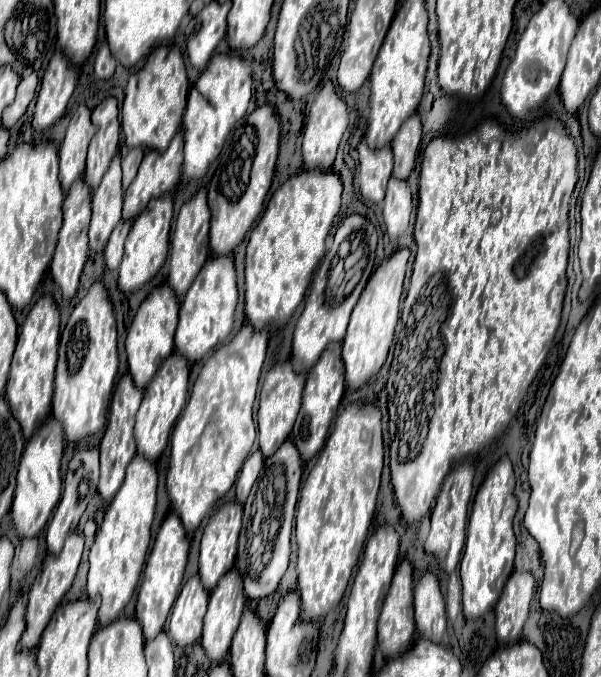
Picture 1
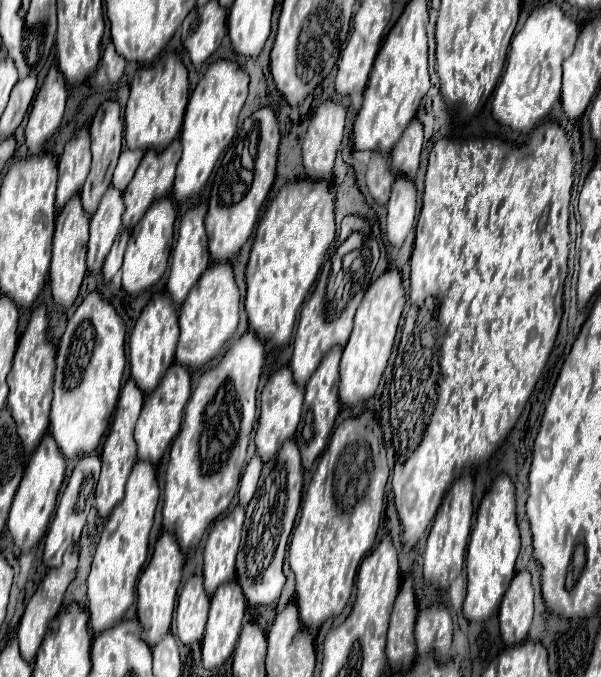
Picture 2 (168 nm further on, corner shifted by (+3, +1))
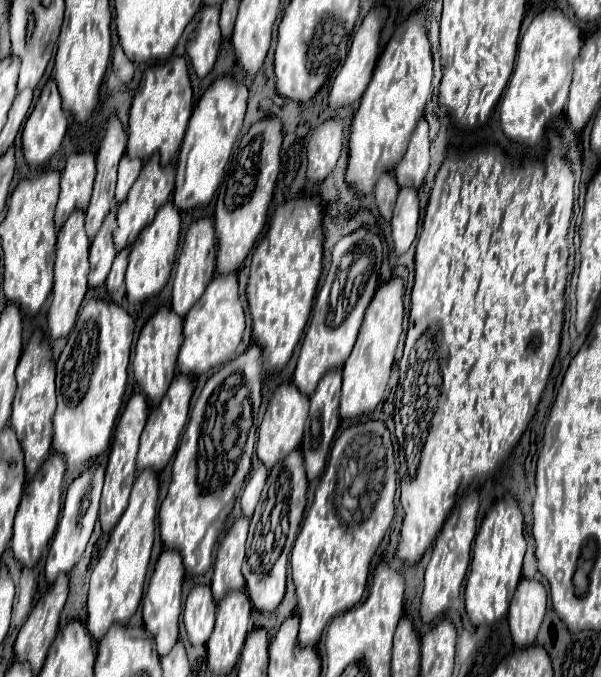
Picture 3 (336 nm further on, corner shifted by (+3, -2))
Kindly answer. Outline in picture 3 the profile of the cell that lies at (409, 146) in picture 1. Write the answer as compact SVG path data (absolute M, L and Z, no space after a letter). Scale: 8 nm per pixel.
M420 119L416 125L408 151L404 159L396 167L396 181L400 187L414 187L418 189L426 177L430 165L430 139L428 139L428 123Z

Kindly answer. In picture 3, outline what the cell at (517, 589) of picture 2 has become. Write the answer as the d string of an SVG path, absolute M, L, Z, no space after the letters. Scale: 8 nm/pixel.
M520 581L508 611L510 633L516 648L528 647L536 641L538 629L546 615L546 599L546 587L540 581Z

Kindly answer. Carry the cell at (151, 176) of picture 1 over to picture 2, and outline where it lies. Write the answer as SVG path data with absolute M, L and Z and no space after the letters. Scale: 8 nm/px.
M178 138L168 148L164 148L162 152L148 150L144 154L144 158L140 162L140 168L136 170L136 176L132 178L132 184L128 184L128 188L124 192L124 206L126 206L126 212L122 216L122 226L124 228L132 230L138 224L138 220L144 216L144 212L148 210L148 206L150 206L152 200L170 194L178 160L180 160L180 140Z

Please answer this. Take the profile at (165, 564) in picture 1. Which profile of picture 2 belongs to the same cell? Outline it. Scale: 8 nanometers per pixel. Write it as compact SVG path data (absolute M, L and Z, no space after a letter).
M164 532L158 538L158 542L154 546L154 554L138 580L138 620L144 628L144 640L150 646L160 642L162 636L170 630L176 592L178 592L178 586L182 580L182 566L184 566L184 554L178 546L176 536L172 536L172 532Z

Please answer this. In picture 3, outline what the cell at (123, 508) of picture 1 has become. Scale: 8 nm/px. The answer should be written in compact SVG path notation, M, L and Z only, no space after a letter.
M144 469L134 481L130 503L124 515L120 517L118 525L110 533L108 547L104 549L90 577L86 627L94 637L94 641L100 641L112 623L120 625L128 623L128 619L136 613L142 601L156 531L156 505L158 505L158 475L152 469Z

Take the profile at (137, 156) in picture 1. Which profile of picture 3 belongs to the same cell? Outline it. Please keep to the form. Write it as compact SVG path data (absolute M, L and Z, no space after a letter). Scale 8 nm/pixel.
M128 155L122 157L120 167L118 167L118 185L116 185L116 199L118 201L126 199L130 187L138 179L140 169L142 169L142 161L140 159L130 159Z

